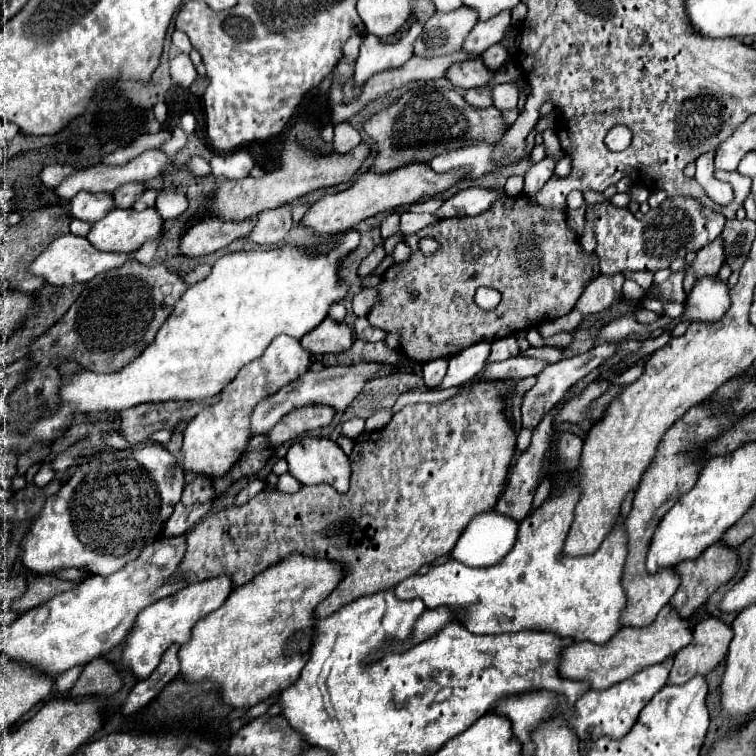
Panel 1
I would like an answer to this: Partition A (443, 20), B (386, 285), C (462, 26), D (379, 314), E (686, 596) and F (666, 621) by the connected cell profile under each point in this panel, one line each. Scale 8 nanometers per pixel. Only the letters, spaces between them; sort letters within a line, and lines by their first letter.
A C
B D
E
F

